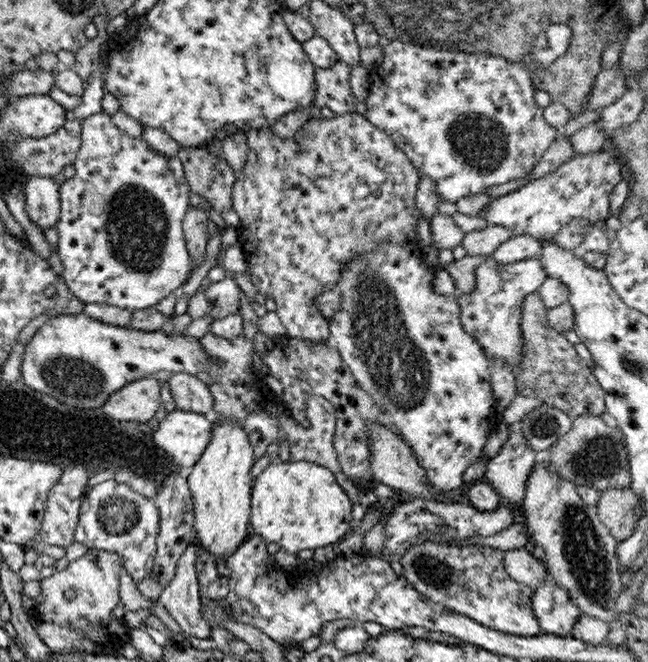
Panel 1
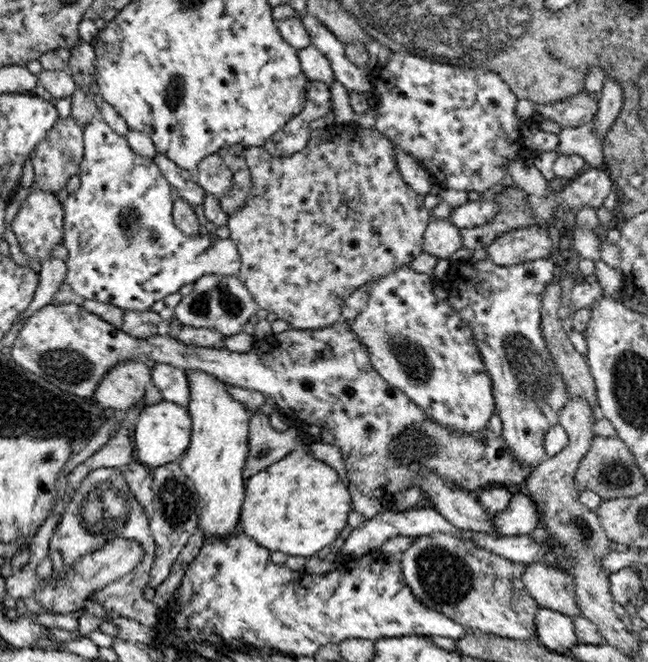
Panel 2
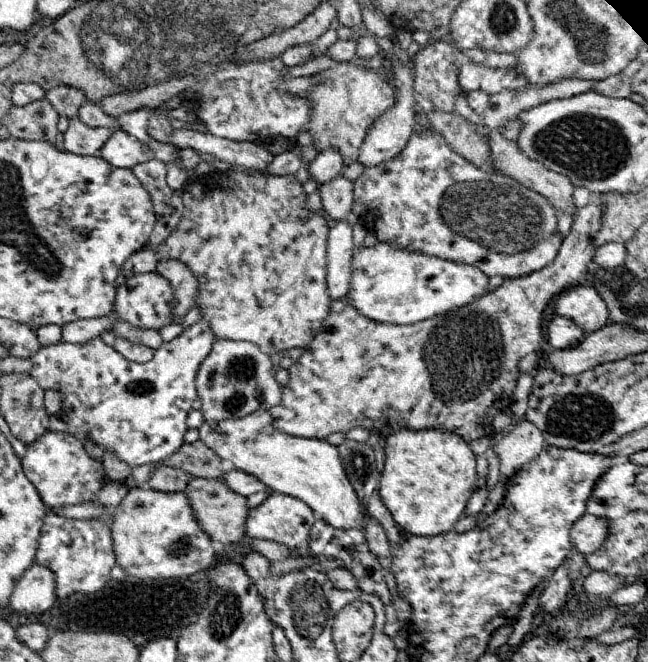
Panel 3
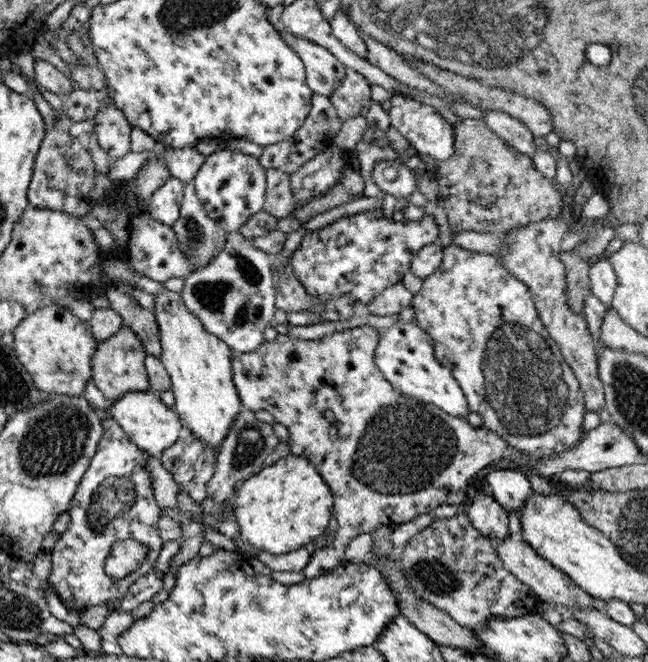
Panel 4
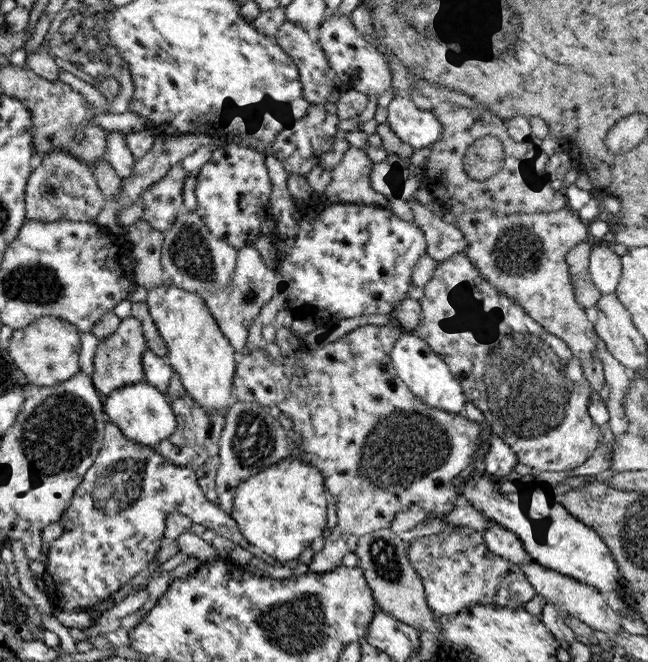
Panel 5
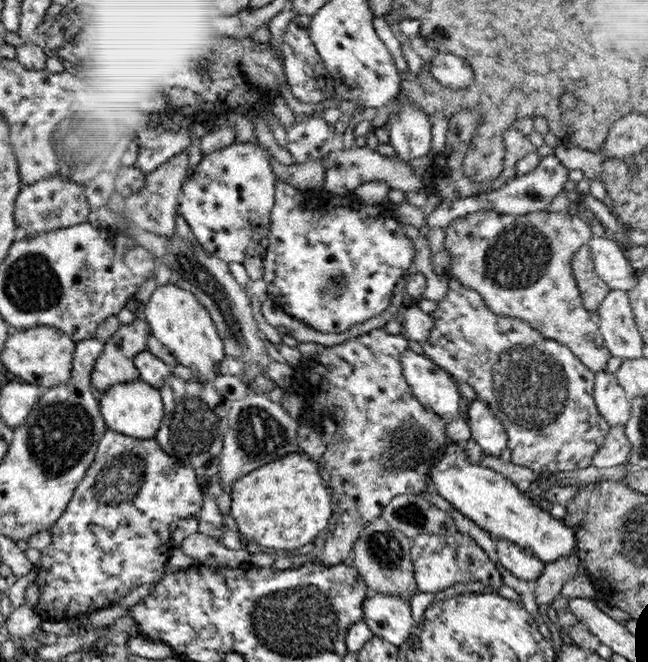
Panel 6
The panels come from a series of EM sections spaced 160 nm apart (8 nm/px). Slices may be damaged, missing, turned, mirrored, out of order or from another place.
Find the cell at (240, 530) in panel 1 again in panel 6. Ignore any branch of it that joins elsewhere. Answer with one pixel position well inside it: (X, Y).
(176, 317)

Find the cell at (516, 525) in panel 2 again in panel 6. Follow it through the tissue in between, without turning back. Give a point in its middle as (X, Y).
(483, 425)

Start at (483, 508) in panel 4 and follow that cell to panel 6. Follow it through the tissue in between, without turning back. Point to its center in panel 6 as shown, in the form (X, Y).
(521, 564)

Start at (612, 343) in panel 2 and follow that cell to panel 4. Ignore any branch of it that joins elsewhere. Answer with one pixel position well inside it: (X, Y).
(643, 398)

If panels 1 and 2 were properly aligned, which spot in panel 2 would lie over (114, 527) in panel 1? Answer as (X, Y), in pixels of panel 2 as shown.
(102, 523)

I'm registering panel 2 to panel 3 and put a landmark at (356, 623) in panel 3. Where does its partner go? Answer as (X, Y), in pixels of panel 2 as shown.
(127, 556)

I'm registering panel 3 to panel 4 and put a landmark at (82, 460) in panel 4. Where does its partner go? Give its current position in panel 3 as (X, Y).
(252, 596)

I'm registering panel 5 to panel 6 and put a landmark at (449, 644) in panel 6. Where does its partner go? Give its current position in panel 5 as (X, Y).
(450, 649)

